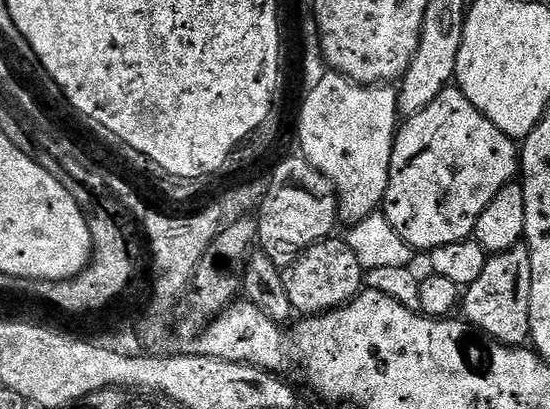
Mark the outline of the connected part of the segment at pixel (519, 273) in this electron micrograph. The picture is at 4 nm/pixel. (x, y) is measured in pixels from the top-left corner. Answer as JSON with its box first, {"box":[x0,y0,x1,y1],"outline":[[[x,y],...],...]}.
{"box":[460,245,532,347],"outline":[[[519,245],[508,249],[504,253],[499,255],[490,255],[487,258],[486,264],[484,265],[484,273],[480,273],[480,278],[476,281],[472,281],[472,285],[465,288],[464,294],[460,299],[460,311],[464,316],[465,322],[469,323],[471,328],[477,329],[481,334],[489,337],[493,342],[505,343],[507,347],[521,347],[523,344],[530,339],[530,306],[532,305],[532,257],[530,256],[530,251],[524,245]]]}

